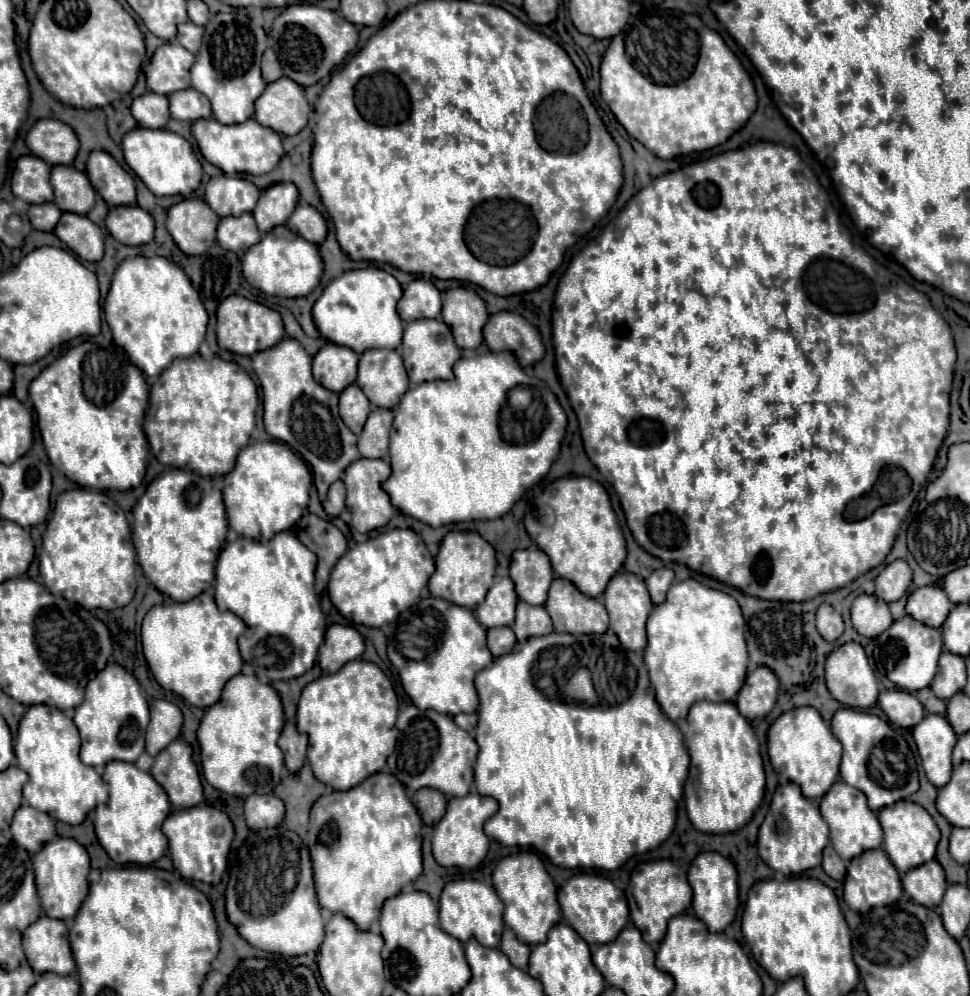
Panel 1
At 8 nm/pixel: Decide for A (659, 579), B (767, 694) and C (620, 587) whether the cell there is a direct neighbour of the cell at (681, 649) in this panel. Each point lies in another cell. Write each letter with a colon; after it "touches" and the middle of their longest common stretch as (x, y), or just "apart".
A: touches (666, 594)
B: touches (743, 684)
C: touches (645, 628)

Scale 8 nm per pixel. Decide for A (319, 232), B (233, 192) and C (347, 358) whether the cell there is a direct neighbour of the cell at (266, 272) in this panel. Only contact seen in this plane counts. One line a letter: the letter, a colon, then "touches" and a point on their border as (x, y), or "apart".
A: touches (300, 235)
B: apart
C: apart

